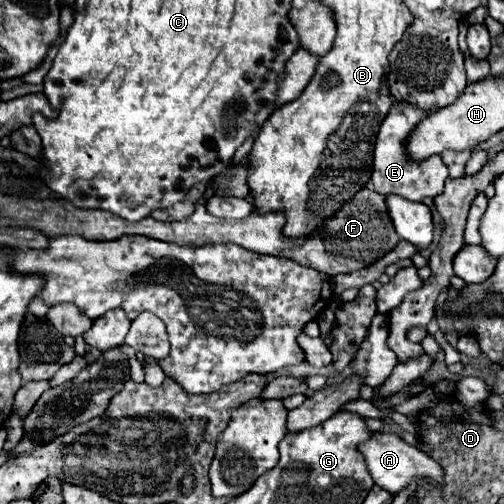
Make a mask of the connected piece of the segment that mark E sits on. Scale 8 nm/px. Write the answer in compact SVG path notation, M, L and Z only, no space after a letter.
M407 101L393 103L391 111L387 113L387 117L381 123L377 143L375 143L375 161L373 161L371 181L373 181L373 187L377 193L381 193L381 195L397 193L401 197L407 197L409 201L421 201L425 197L437 197L443 191L443 183L449 177L449 173L447 173L447 165L443 165L441 155L431 155L423 161L413 161L409 157L409 153L405 151L405 143L407 143L407 137L411 135L411 131L419 125L419 121L423 121L431 113L435 113L435 109L425 111Z

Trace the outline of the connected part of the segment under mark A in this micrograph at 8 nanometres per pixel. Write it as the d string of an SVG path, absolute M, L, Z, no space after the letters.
M387 431L375 433L369 441L359 445L359 451L365 455L365 461L367 461L367 467L369 467L373 481L379 487L383 487L385 491L389 491L391 495L401 493L409 485L411 479L427 477L427 479L443 485L443 467L431 455L423 453L421 449L417 449L413 445L407 445L395 433L387 433Z

